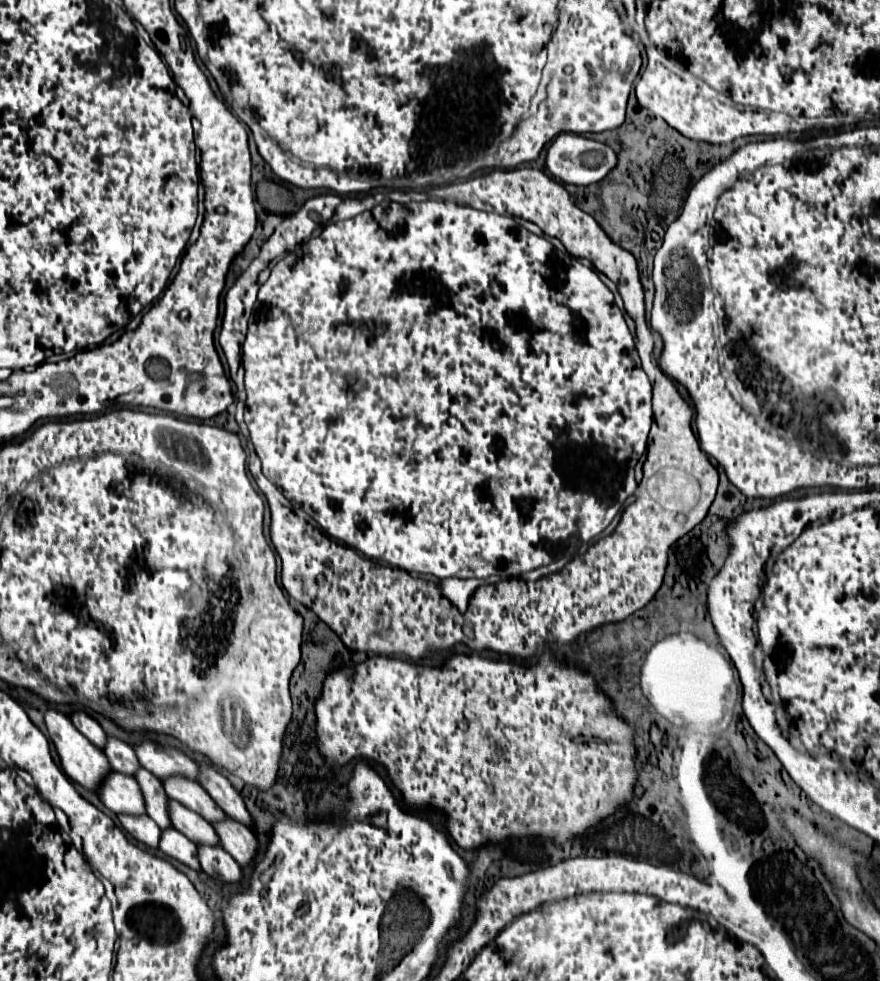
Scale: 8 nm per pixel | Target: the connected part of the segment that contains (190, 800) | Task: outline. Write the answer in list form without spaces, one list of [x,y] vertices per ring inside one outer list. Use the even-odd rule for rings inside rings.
[[[175,775],[175,777],[161,779],[161,783],[171,799],[197,811],[207,821],[219,821],[225,817],[223,809],[209,797],[209,793],[197,781],[191,781],[189,777],[183,775]]]

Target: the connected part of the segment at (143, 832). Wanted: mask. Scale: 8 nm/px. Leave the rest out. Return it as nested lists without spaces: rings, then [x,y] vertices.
[[[119,815],[119,821],[121,821],[123,829],[137,841],[141,841],[149,847],[159,845],[161,829],[155,825],[155,821],[151,821],[151,817],[147,817],[147,815]]]

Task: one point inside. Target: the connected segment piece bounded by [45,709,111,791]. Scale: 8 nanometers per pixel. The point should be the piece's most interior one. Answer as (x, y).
(83, 762)

